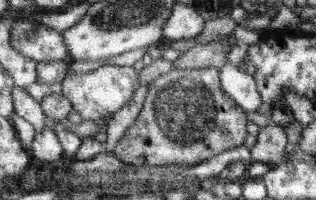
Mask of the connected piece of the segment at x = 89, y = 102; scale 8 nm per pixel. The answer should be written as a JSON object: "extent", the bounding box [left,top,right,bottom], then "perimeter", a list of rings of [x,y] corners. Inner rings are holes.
{"extent":[62,65,141,122],"perimeter":[[[103,65],[85,74],[67,76],[62,89],[82,120],[109,122],[114,113],[121,111],[133,99],[135,89],[139,88],[139,79],[141,75],[135,67]]]}

